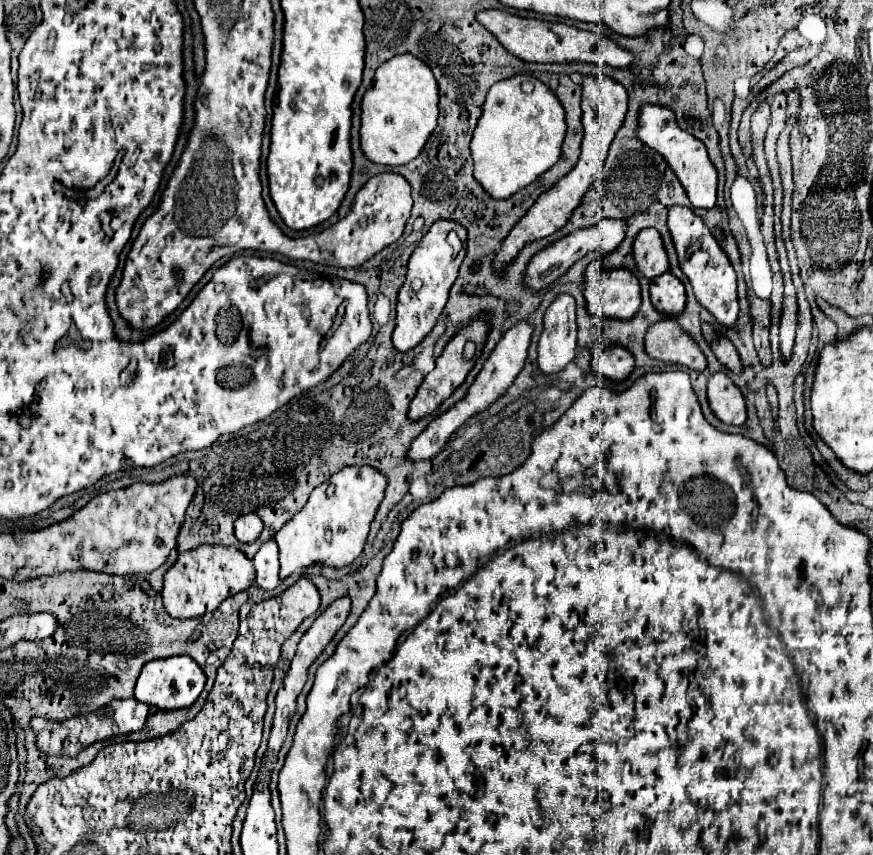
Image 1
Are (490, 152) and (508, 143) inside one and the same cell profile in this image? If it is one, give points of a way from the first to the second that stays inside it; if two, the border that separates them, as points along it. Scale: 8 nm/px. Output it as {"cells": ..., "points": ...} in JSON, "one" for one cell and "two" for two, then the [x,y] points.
{"cells":"one","points":[[498,152]]}

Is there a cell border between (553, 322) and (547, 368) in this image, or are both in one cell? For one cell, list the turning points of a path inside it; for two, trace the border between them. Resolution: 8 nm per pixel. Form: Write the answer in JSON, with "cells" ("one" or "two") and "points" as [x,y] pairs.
{"cells":"one","points":[[544,338]]}

